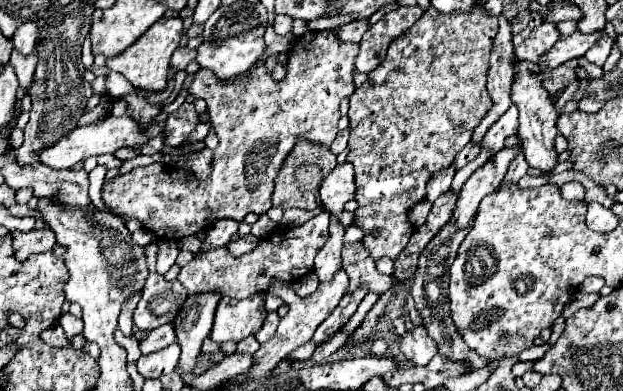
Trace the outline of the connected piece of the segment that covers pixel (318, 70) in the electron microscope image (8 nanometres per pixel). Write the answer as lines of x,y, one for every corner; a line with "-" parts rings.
306,32
288,52
288,72
284,80
276,82
264,70
264,66
256,66
252,78
248,74
234,78
234,82
218,80
210,70
200,68
188,92
194,98
202,98
208,104
210,122
214,132
220,138
218,148
214,150
212,158
212,174
208,182
200,182
192,172
170,168
160,162
138,166
128,174
118,174
114,180
104,182
102,186
102,200
106,208
118,214
124,220
138,220
150,232
164,240
182,240
192,236
200,230
206,230
214,220
220,218
234,218
242,220
248,212
264,214
272,206
272,190
278,170
282,168
290,150
300,142
308,140
320,146
330,146
338,134
338,120
340,120
340,102
348,98
356,86
352,82
354,74
354,60
358,56
358,44
340,42
334,38
332,32

